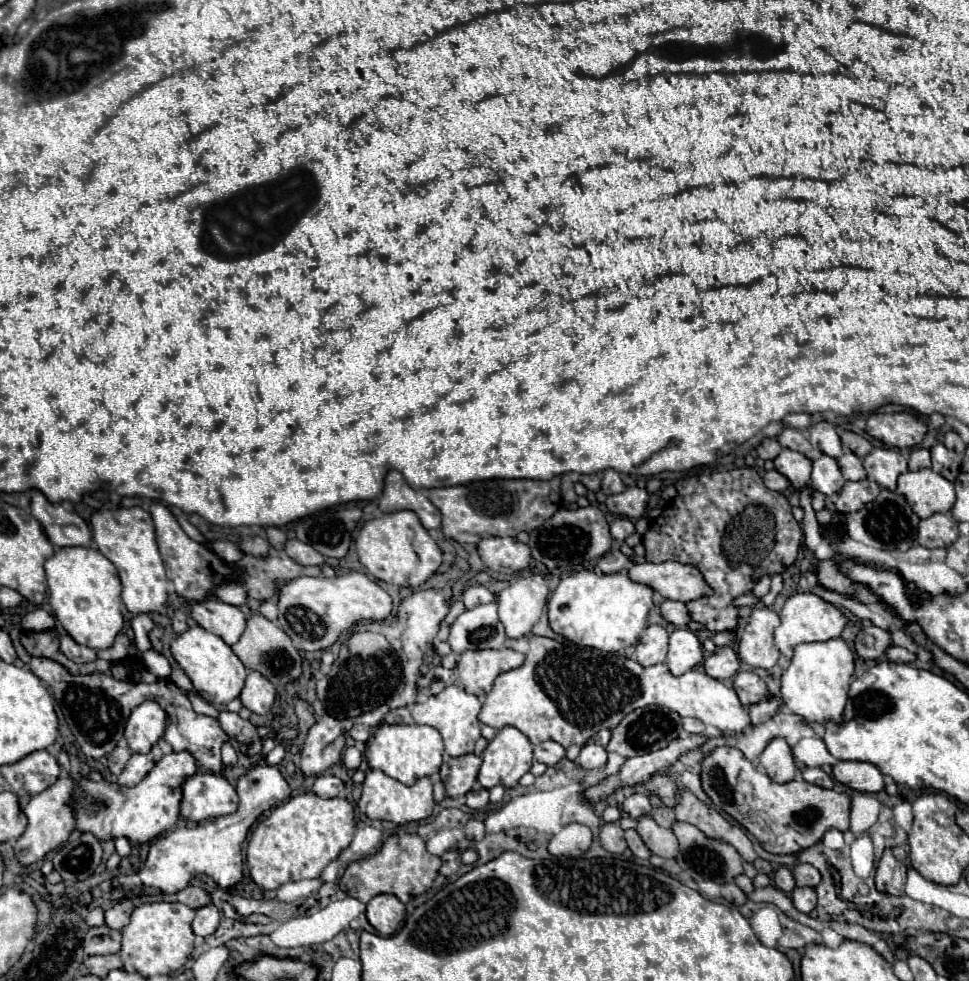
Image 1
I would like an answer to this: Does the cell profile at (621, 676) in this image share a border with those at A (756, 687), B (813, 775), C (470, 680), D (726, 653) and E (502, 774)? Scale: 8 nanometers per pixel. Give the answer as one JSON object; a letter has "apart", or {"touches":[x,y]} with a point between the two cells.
{"A":{"touches":[738,697]},"B":"apart","C":{"touches":[501,672]},"D":{"touches":[710,675]},"E":{"touches":[519,731]}}

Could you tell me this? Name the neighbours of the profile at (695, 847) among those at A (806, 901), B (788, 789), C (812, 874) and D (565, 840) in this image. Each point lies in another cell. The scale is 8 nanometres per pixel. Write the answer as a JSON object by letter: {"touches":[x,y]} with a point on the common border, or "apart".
{"A":"apart","B":"apart","C":"apart","D":"apart"}

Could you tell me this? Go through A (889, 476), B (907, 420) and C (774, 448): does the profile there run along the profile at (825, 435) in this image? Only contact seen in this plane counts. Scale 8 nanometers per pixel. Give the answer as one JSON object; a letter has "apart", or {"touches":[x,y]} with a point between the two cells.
{"A":"apart","B":"apart","C":"apart"}

